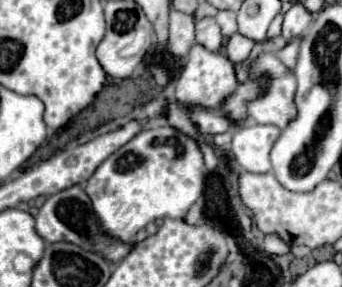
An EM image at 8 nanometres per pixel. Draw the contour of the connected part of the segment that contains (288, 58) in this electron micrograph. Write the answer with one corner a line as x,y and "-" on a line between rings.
292,40
292,42
288,42
282,50
278,50
276,52
276,56
286,64
286,66
294,66
294,62
296,62
296,50
298,50
298,46
300,46
300,42
298,40

